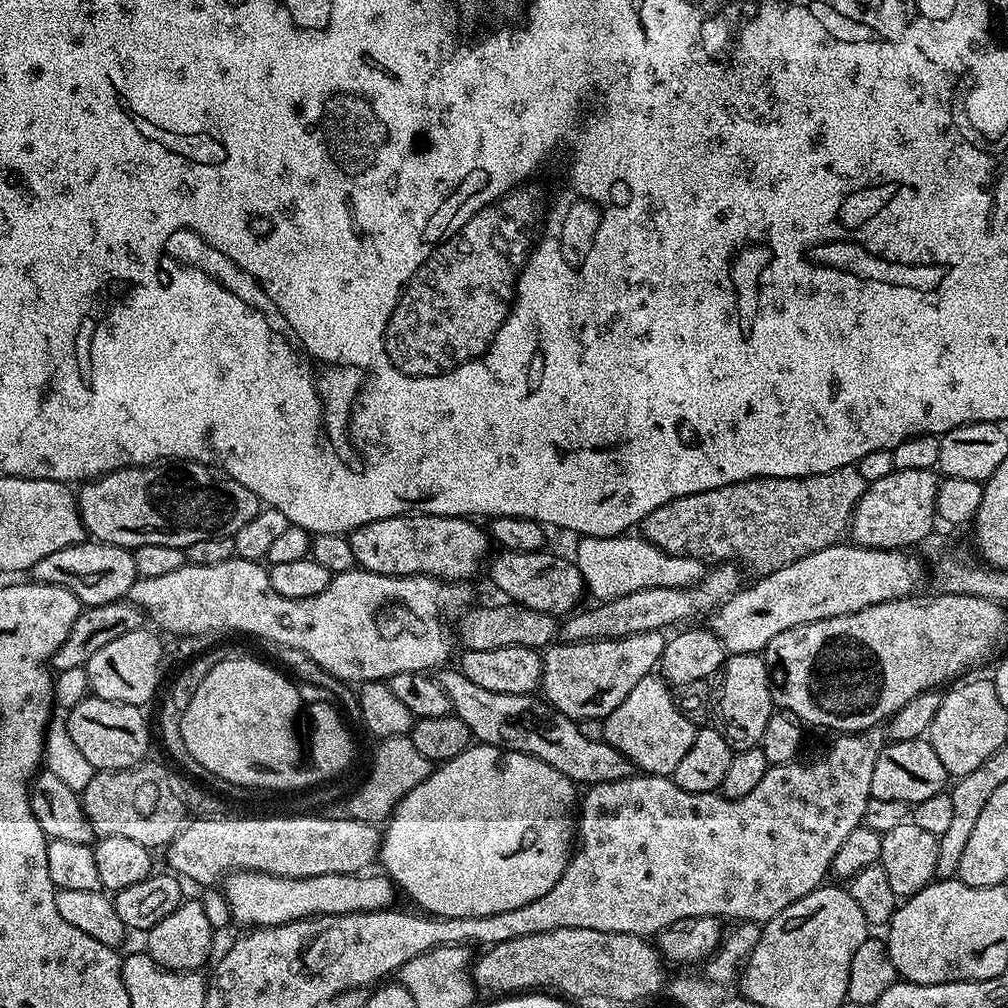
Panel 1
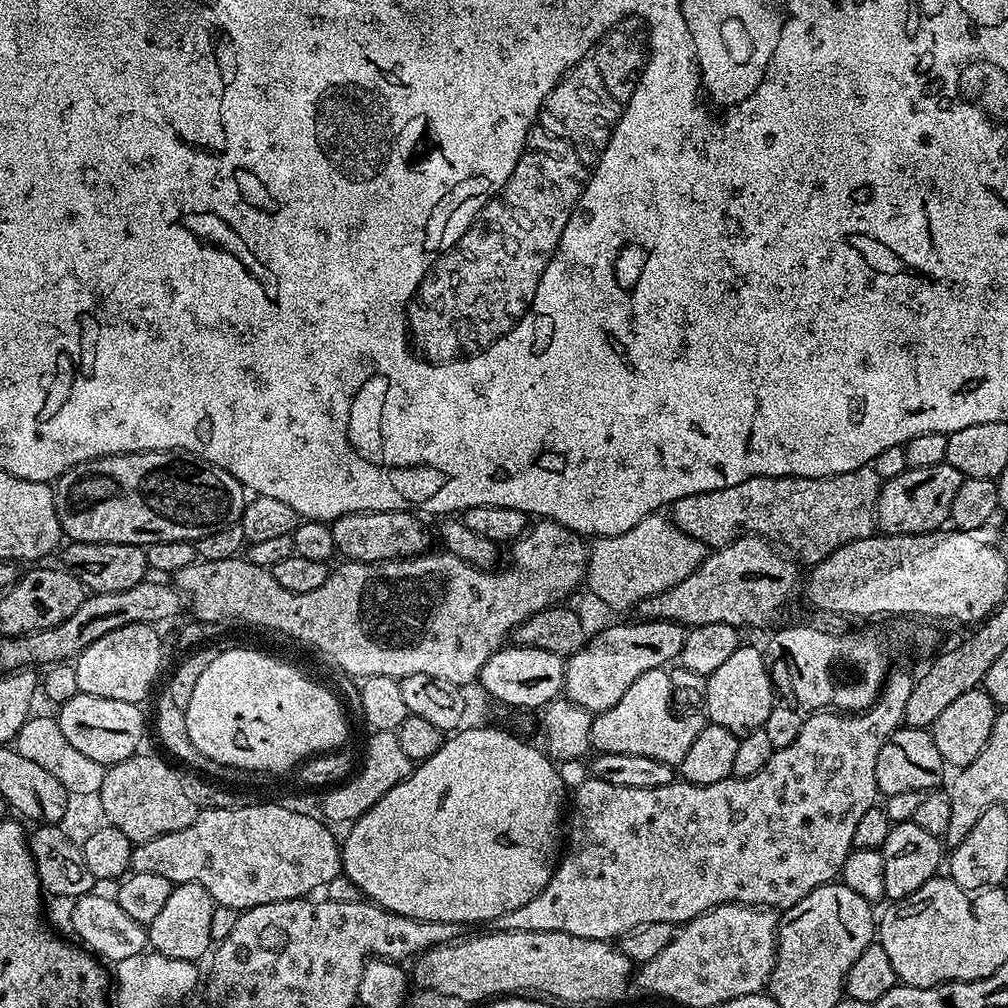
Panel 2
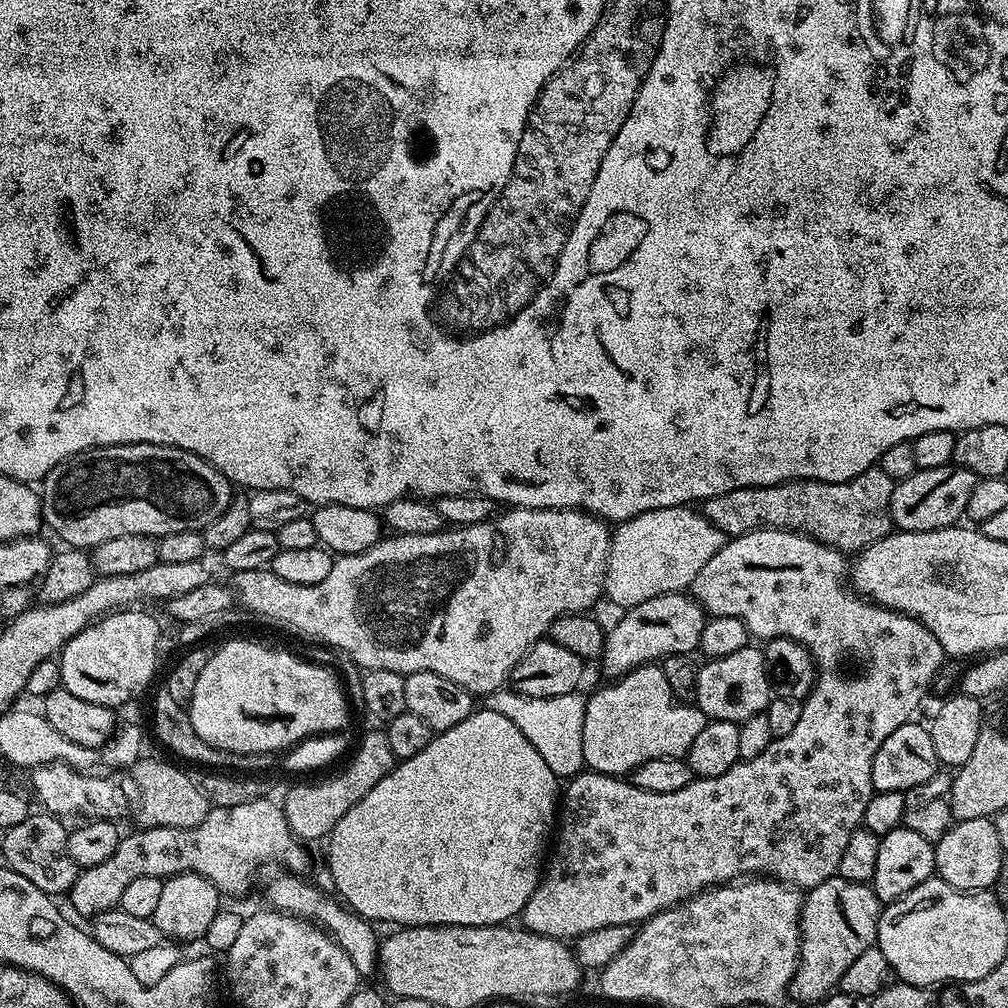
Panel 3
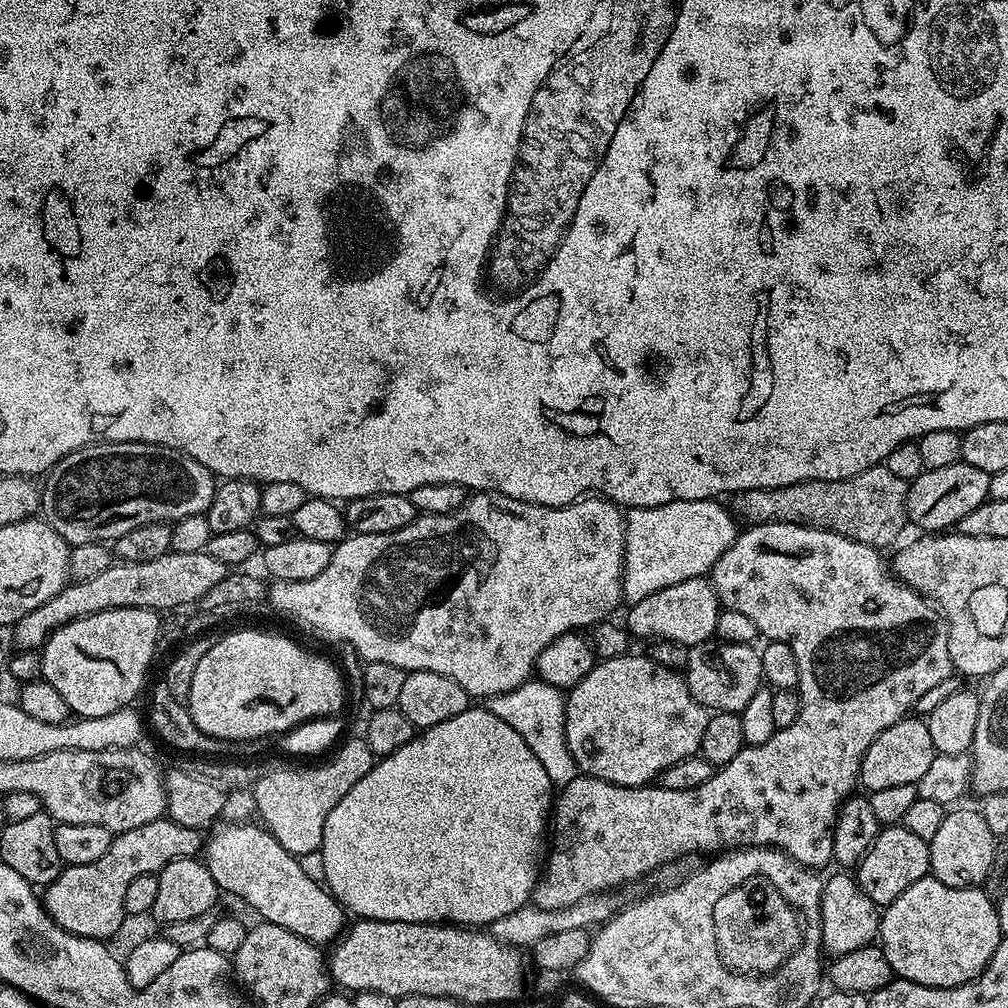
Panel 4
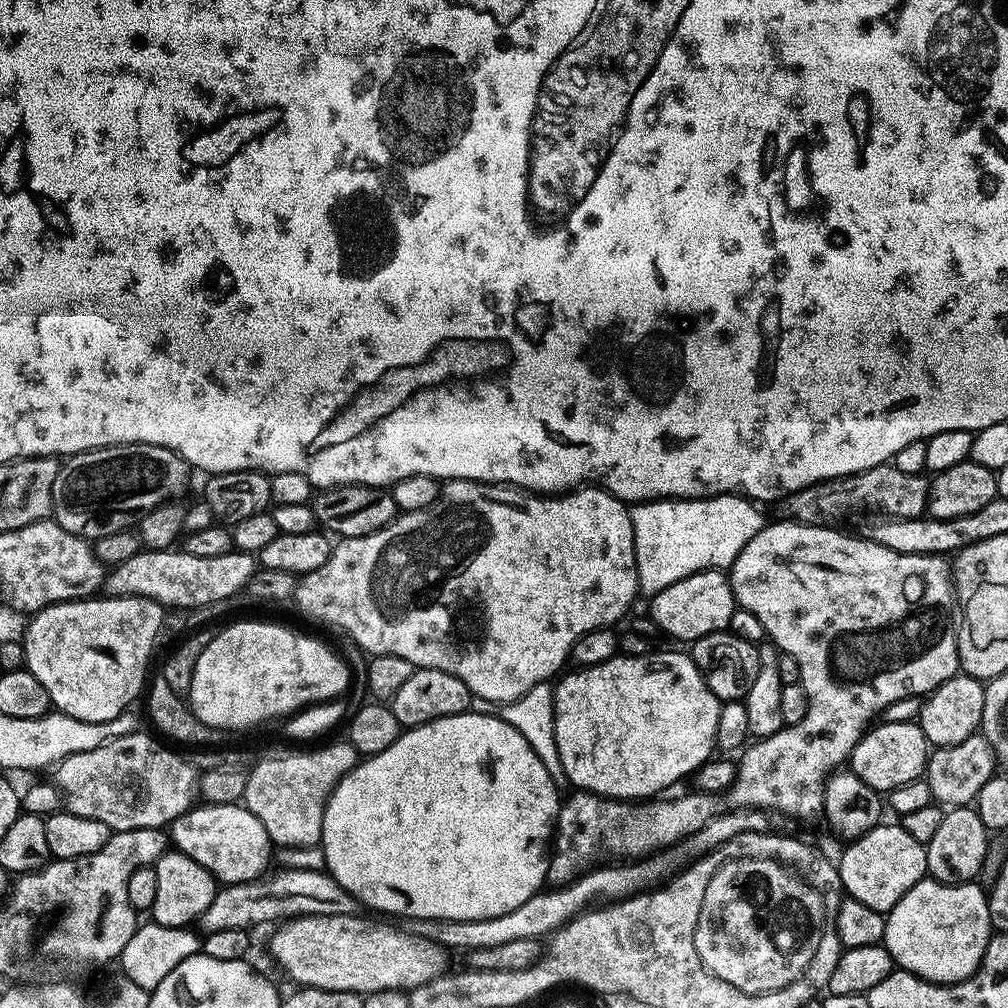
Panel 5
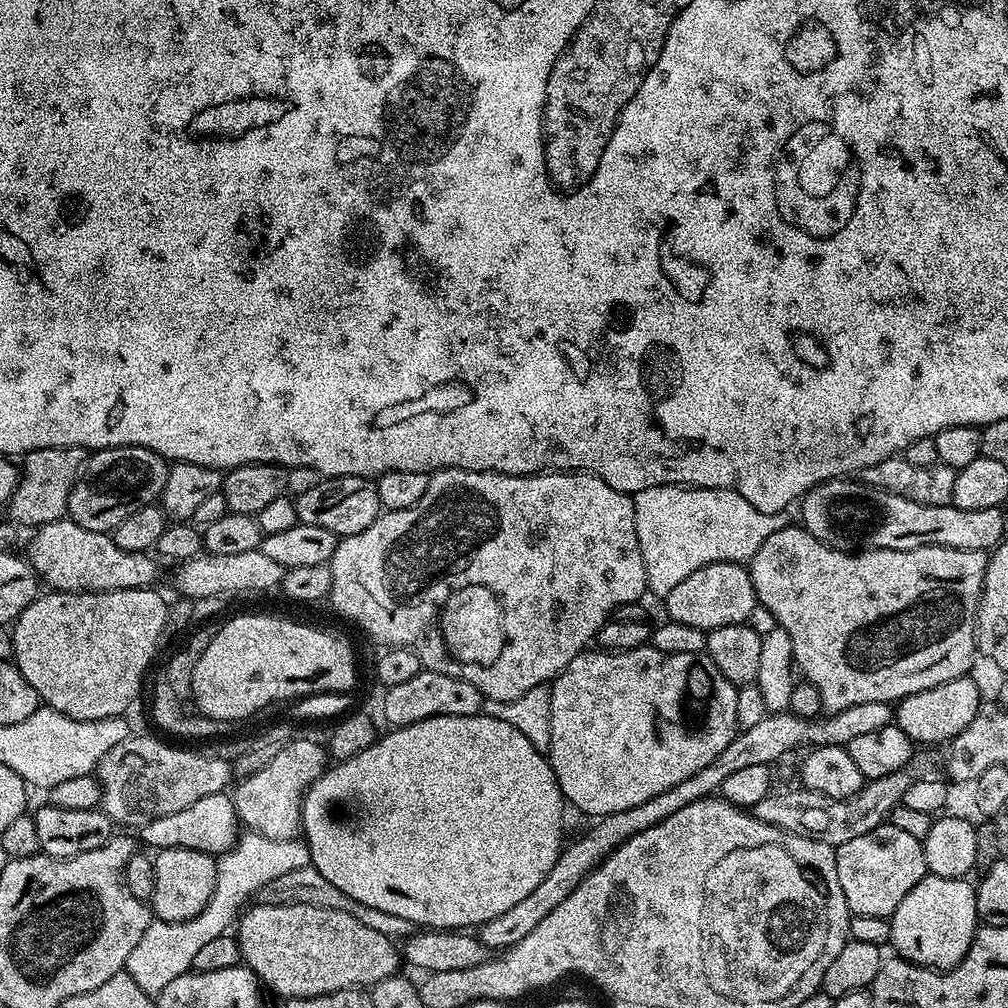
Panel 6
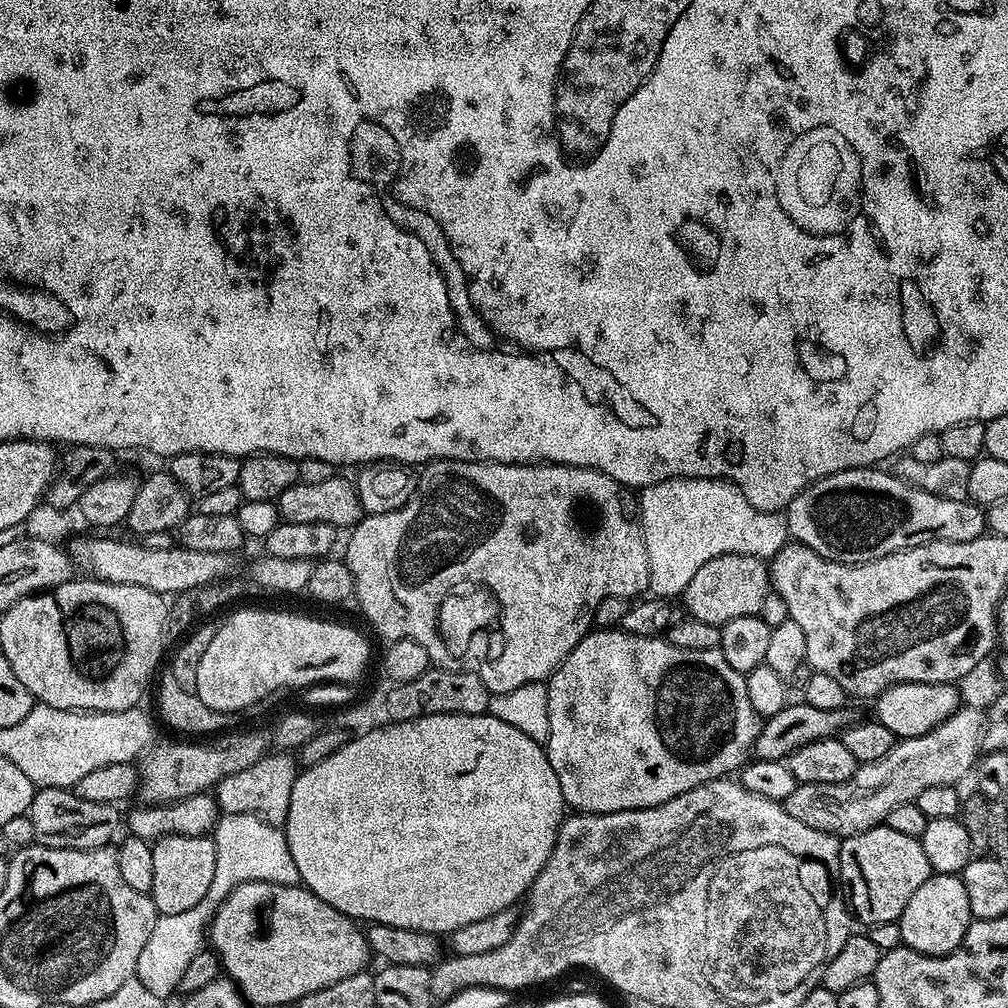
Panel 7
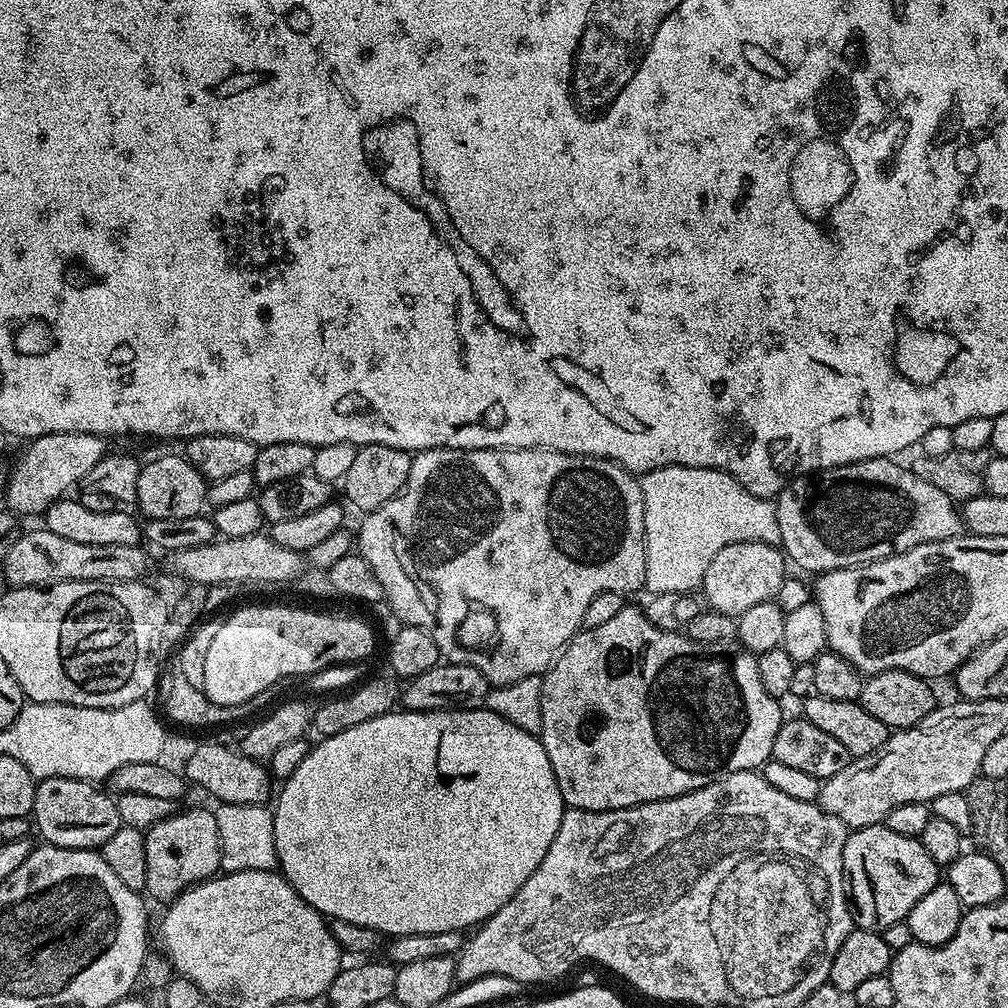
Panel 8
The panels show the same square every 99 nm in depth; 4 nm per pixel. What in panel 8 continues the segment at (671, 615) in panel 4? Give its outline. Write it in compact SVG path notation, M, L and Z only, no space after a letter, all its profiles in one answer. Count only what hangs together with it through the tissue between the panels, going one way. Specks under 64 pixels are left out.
M734 542L734 546L725 546L714 554L704 575L702 595L705 605L713 612L735 618L746 614L750 606L758 606L758 602L775 601L778 586L786 579L784 564L786 557L775 544Z

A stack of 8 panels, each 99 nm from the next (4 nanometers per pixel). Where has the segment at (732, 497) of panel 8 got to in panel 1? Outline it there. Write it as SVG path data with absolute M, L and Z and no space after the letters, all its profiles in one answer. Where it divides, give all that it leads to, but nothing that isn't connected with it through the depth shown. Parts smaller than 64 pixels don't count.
M640 534L580 536L577 541L574 562L582 574L585 589L591 595L593 592L600 602L622 598L622 594L634 594L634 590L650 590L654 586L693 588L706 571L705 561L664 552Z

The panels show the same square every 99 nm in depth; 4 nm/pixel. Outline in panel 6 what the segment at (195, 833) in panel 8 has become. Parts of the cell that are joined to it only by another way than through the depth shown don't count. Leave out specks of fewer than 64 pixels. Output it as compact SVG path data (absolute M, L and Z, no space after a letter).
M159 849L154 856L154 894L150 901L150 907L156 911L155 919L186 922L202 914L202 910L206 910L206 902L210 902L210 894L214 894L216 862L217 857L202 850Z

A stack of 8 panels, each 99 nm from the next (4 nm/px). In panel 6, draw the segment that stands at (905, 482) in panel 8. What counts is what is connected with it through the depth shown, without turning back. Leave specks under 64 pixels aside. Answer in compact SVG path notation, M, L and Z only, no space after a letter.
M833 478L816 484L799 501L799 523L818 542L843 552L861 550L914 550L922 546L946 546L954 550L987 553L1005 539L1000 508L962 510L952 503L930 506L910 502L893 492L872 488L856 478Z

